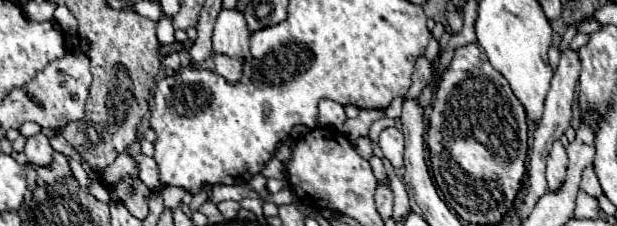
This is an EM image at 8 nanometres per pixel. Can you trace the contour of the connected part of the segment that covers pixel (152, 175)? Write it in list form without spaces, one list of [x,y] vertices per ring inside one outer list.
[[[138,155],[134,159],[138,161],[138,175],[150,187],[150,191],[162,191],[166,187],[166,183],[162,183],[158,179],[158,165],[156,165],[156,161],[152,157],[148,157],[148,155]]]

